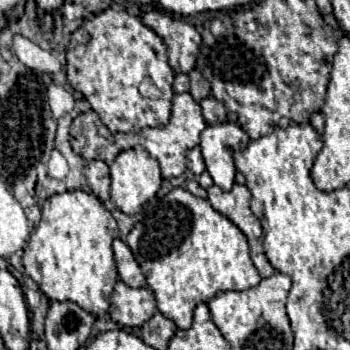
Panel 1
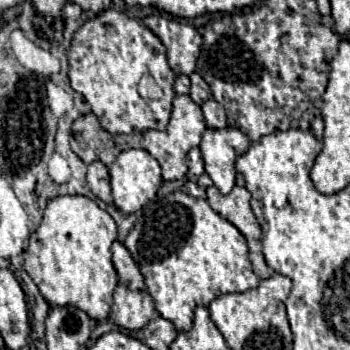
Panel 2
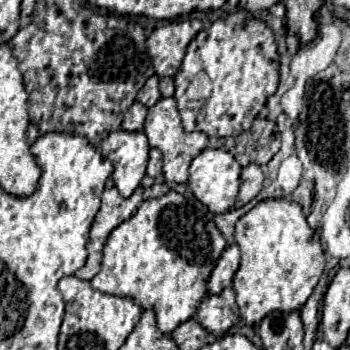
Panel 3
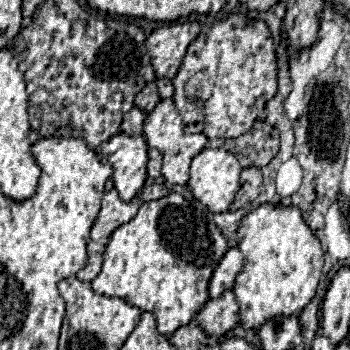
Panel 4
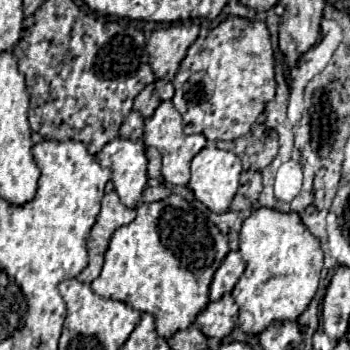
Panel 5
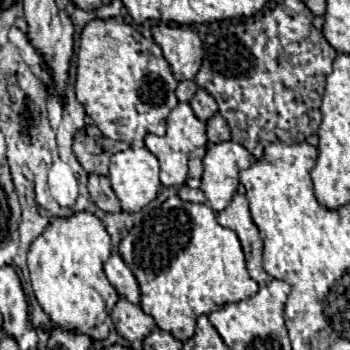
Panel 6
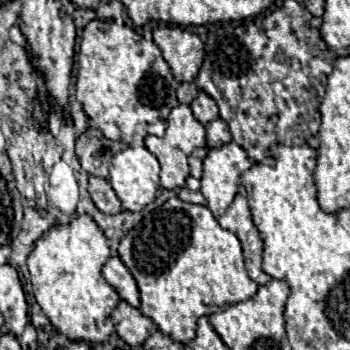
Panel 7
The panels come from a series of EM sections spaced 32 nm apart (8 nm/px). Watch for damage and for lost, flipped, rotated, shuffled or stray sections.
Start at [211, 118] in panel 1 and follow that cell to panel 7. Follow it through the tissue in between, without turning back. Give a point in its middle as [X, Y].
[218, 134]

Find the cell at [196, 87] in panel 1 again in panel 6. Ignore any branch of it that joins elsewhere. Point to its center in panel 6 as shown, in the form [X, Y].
[205, 106]

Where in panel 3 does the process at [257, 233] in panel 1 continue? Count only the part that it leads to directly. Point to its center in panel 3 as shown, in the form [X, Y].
[113, 211]

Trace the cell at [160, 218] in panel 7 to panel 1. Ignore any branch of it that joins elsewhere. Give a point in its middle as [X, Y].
[189, 253]

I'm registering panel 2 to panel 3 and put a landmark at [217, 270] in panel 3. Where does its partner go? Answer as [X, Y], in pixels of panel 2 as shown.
[132, 270]

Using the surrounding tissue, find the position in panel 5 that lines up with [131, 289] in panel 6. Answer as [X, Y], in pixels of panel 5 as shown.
[218, 289]

